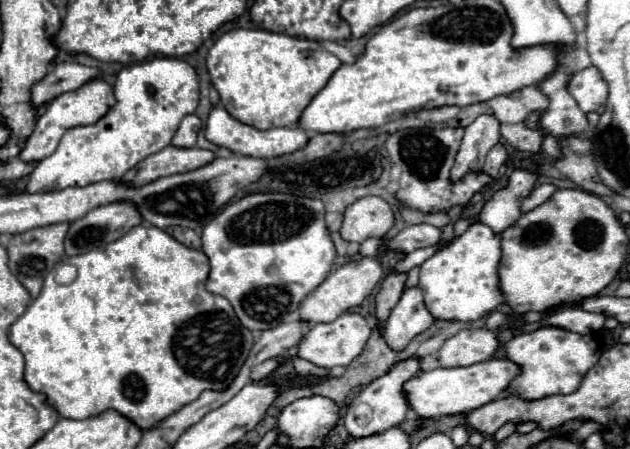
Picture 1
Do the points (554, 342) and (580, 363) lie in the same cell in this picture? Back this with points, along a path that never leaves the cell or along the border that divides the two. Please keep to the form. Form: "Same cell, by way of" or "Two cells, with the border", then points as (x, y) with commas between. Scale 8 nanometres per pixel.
Same cell, by way of (565, 350)

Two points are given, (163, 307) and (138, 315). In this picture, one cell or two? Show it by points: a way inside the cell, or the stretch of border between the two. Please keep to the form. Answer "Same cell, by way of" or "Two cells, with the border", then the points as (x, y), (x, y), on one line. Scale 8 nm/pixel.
Same cell, by way of (154, 323)

